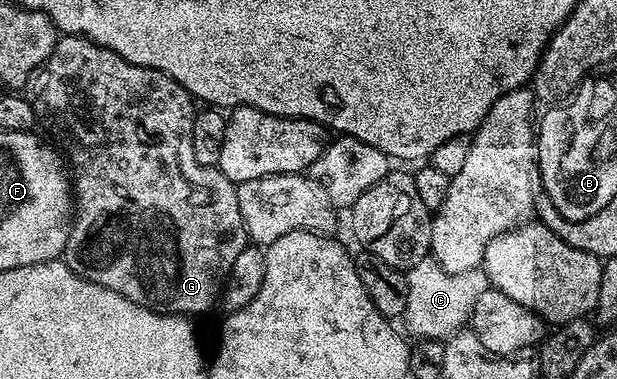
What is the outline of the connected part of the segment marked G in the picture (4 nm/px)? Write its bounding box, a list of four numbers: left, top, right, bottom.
[26,34,250,316]

